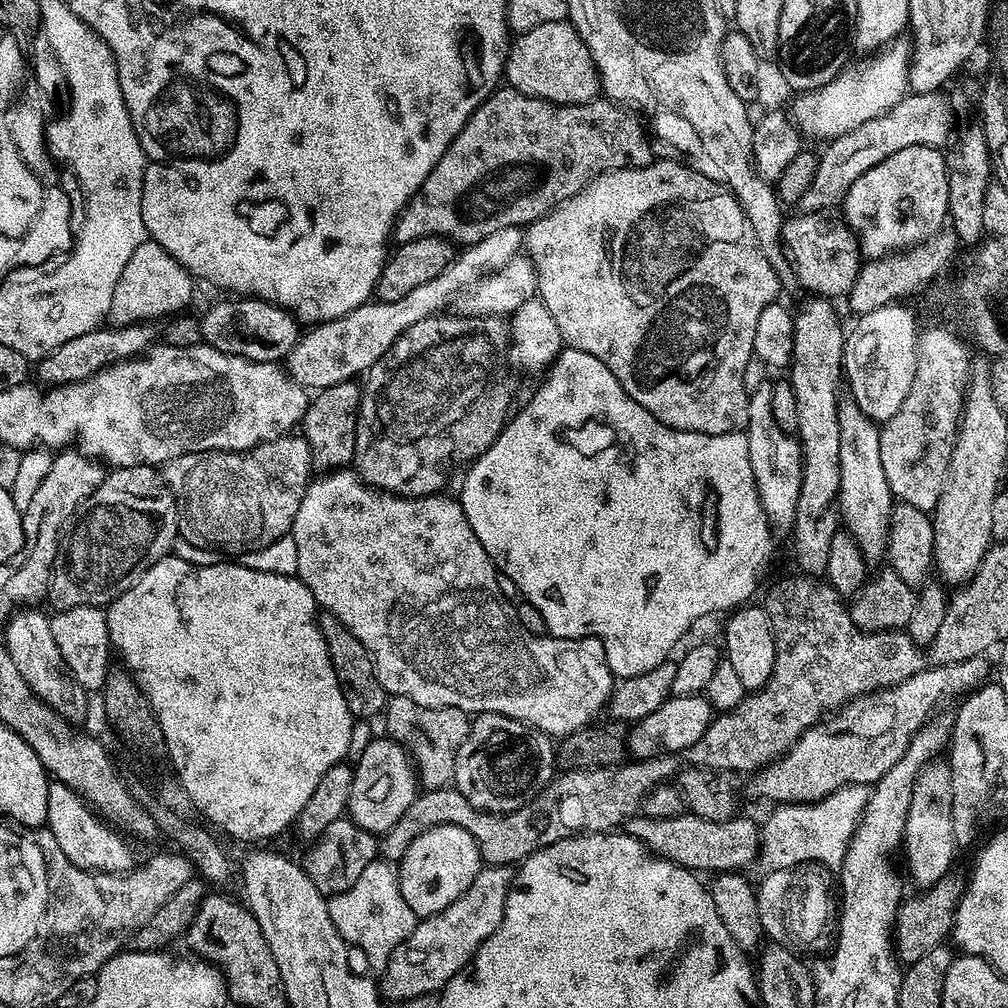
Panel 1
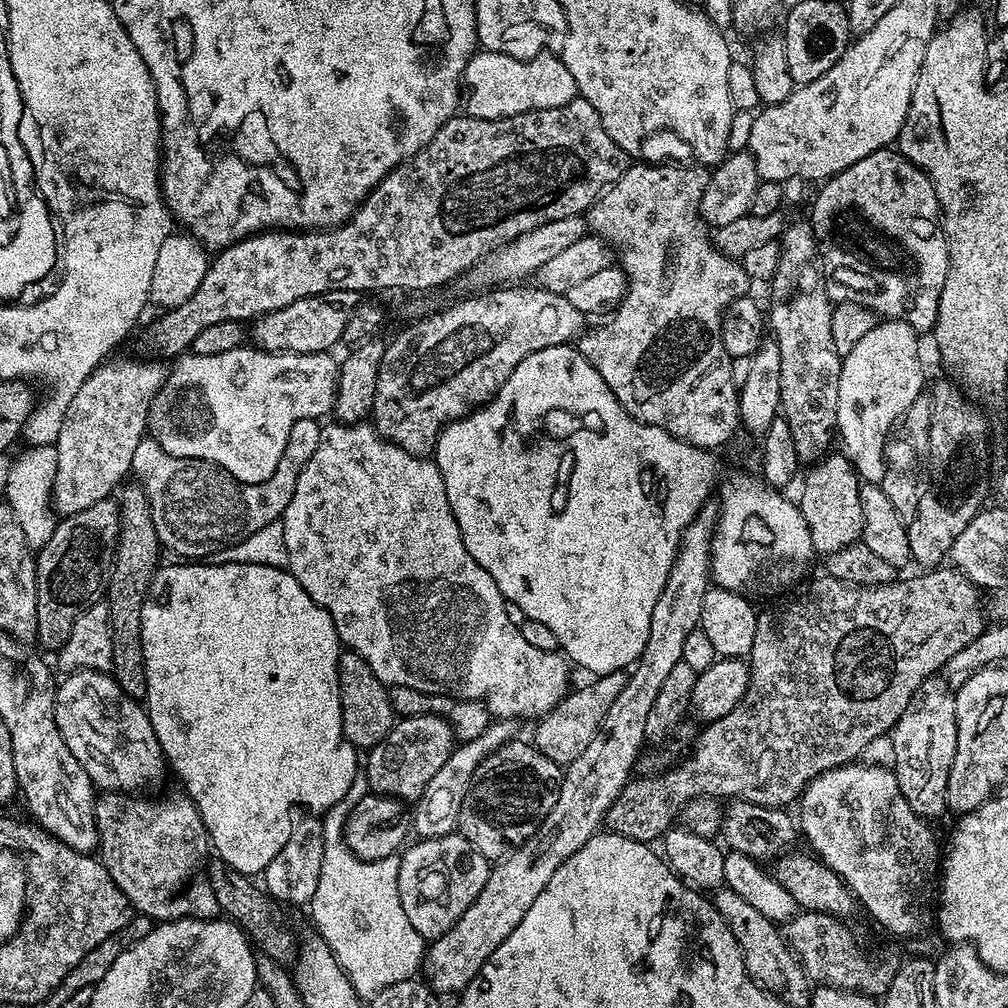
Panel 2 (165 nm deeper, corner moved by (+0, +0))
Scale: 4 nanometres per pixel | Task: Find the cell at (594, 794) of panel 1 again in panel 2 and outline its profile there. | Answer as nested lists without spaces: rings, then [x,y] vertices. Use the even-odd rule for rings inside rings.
[[[941,566],[920,575],[924,576],[916,576],[913,580],[897,578],[891,584],[883,584],[873,588],[859,588],[857,584],[846,584],[842,580],[835,580],[833,576],[821,574],[805,592],[800,592],[797,596],[782,601],[777,608],[768,608],[765,612],[761,611],[757,615],[754,626],[754,646],[750,653],[748,685],[742,702],[738,702],[738,706],[734,706],[734,710],[730,710],[730,714],[705,723],[701,727],[704,729],[701,730],[700,737],[697,738],[696,745],[692,748],[692,753],[681,762],[680,768],[678,764],[666,772],[656,773],[655,776],[629,779],[628,784],[620,791],[618,798],[610,806],[610,810],[604,815],[603,827],[609,832],[616,832],[631,840],[656,842],[677,823],[680,811],[686,802],[699,796],[715,796],[717,798],[728,796],[727,798],[754,802],[758,806],[766,806],[767,808],[787,809],[788,804],[795,805],[799,801],[811,780],[818,778],[824,772],[829,772],[831,768],[841,768],[843,764],[859,761],[862,750],[874,738],[891,733],[893,726],[898,722],[898,718],[902,718],[906,706],[914,698],[914,694],[921,685],[926,680],[935,677],[943,669],[944,664],[950,662],[950,658],[954,658],[954,654],[958,654],[958,650],[962,650],[970,642],[974,642],[974,638],[978,638],[978,634],[986,627],[986,620],[980,617],[980,600],[976,597],[978,594],[977,586],[965,578],[961,572],[957,572],[955,567]]]

